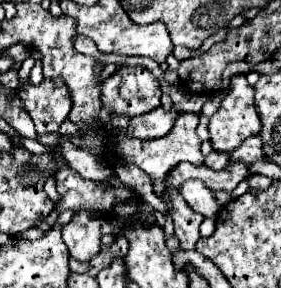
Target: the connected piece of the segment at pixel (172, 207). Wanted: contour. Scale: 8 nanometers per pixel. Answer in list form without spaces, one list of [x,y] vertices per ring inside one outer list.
[[[168,187],[168,189],[166,189],[164,203],[166,203],[166,207],[168,207],[168,215],[170,215],[172,221],[174,221],[174,235],[178,237],[180,247],[186,249],[186,251],[194,249],[196,241],[200,239],[198,227],[200,227],[200,223],[204,221],[204,217],[198,215],[198,213],[194,213],[194,211],[188,207],[188,203],[180,197],[178,189],[174,189],[174,187]]]

